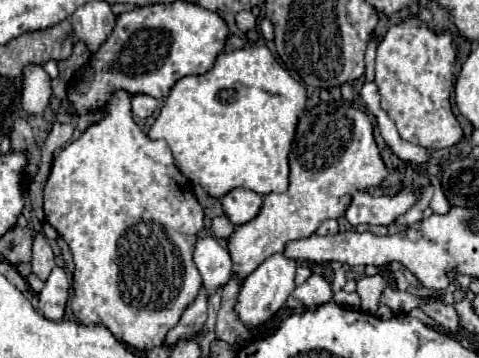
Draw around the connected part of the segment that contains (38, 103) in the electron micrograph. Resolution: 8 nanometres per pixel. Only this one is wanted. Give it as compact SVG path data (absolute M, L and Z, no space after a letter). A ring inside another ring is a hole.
M31 64L23 70L21 104L29 114L41 114L51 98L51 78L39 64Z

